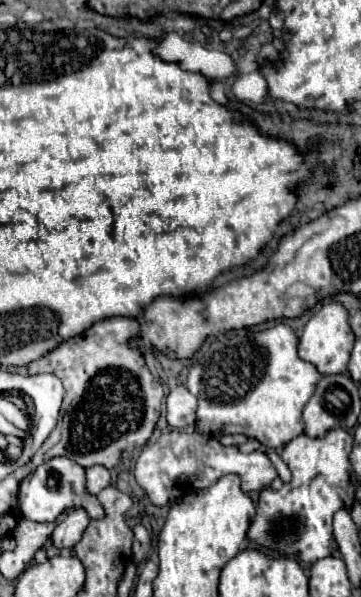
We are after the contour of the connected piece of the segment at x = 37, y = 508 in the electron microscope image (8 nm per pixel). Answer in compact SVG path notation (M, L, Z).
M51 458L43 462L35 472L23 478L19 486L19 512L23 518L33 520L33 522L53 522L65 508L85 508L87 514L93 520L105 518L105 510L97 496L91 496L85 492L85 468L81 468L77 462L69 458Z

